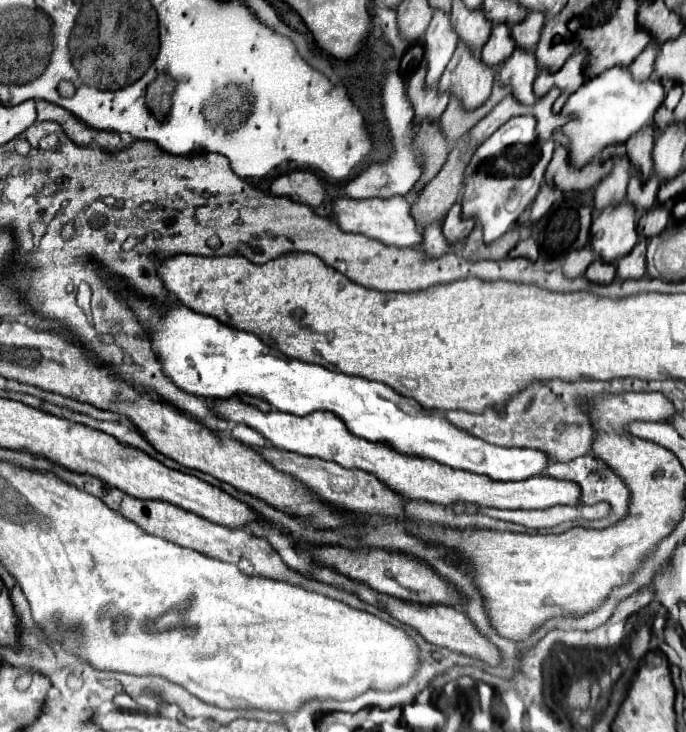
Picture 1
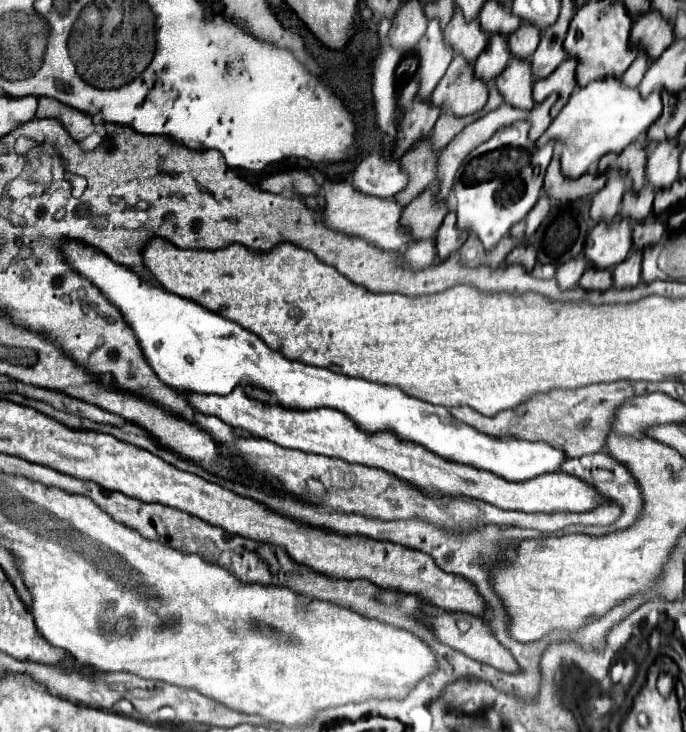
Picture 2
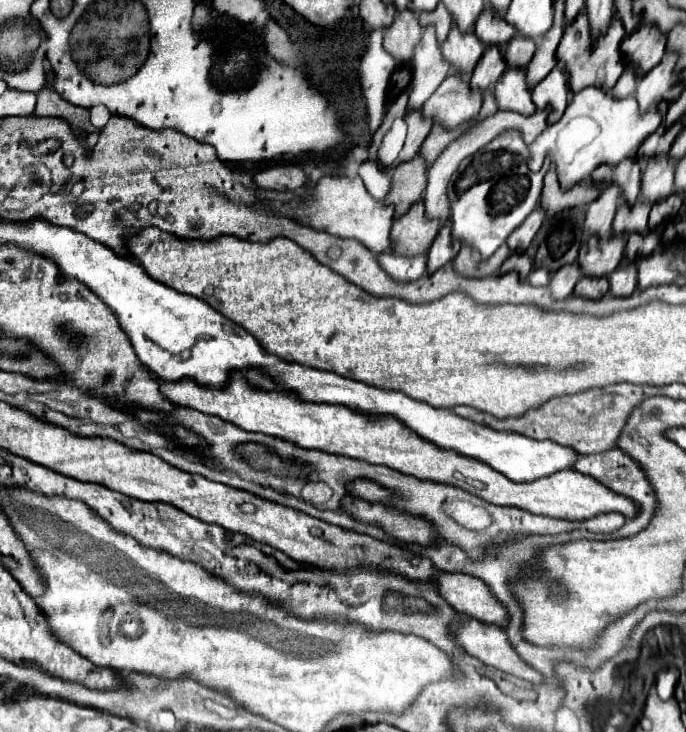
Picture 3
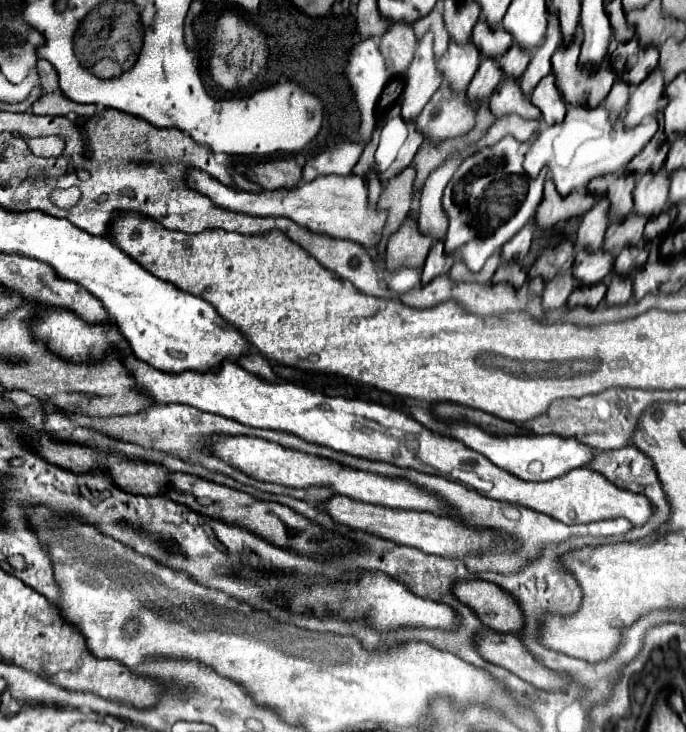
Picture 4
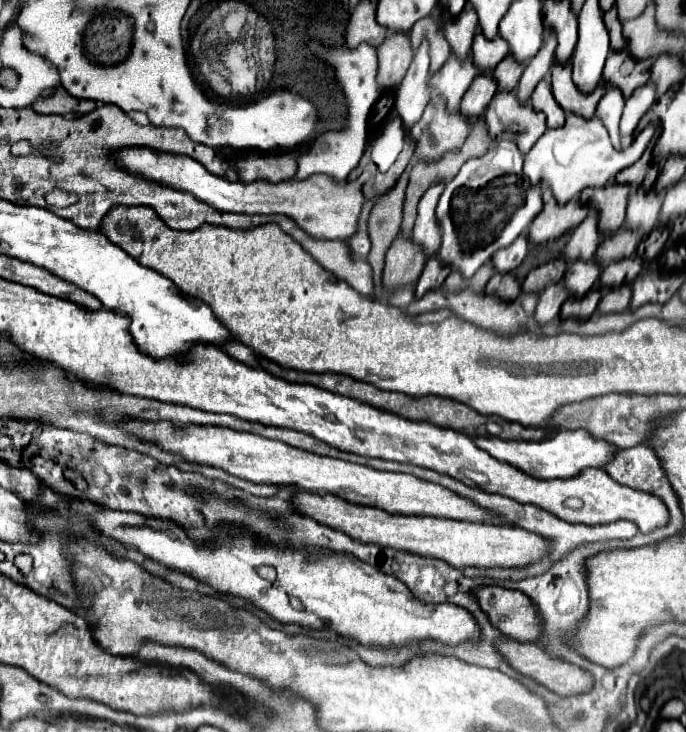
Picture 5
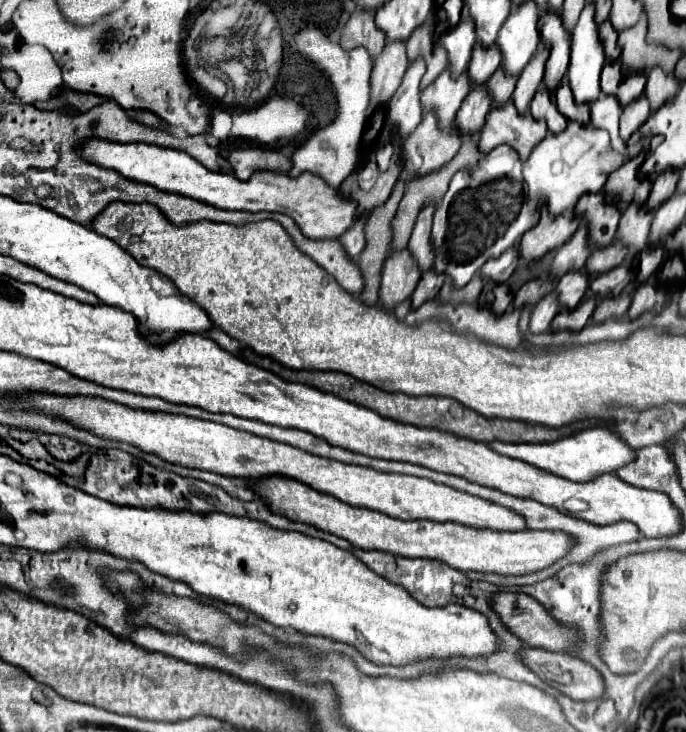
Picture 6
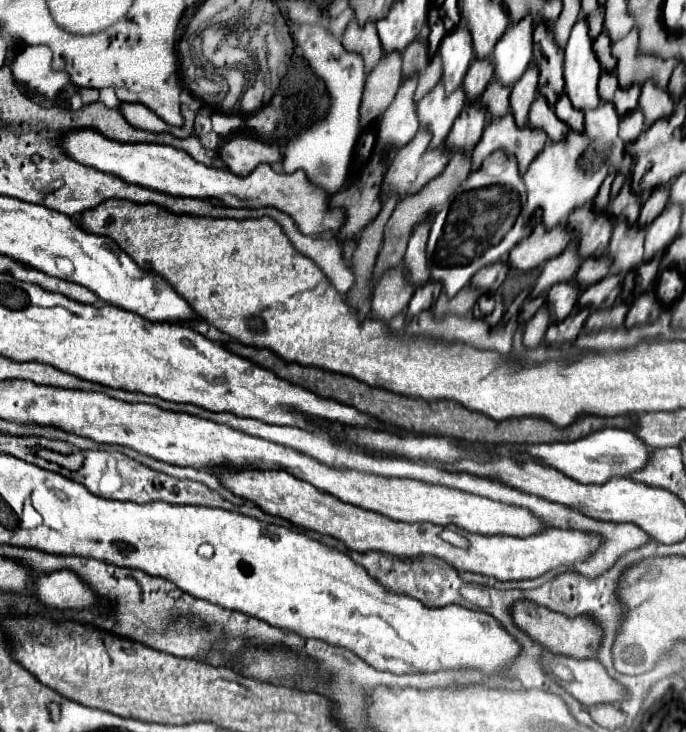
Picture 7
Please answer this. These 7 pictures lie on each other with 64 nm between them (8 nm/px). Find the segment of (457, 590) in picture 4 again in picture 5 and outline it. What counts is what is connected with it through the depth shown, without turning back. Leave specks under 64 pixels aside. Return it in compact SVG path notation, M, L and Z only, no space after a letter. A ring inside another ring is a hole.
M480 586L474 590L480 608L488 620L508 638L520 642L534 642L542 628L530 598L518 590L506 590L500 586Z

